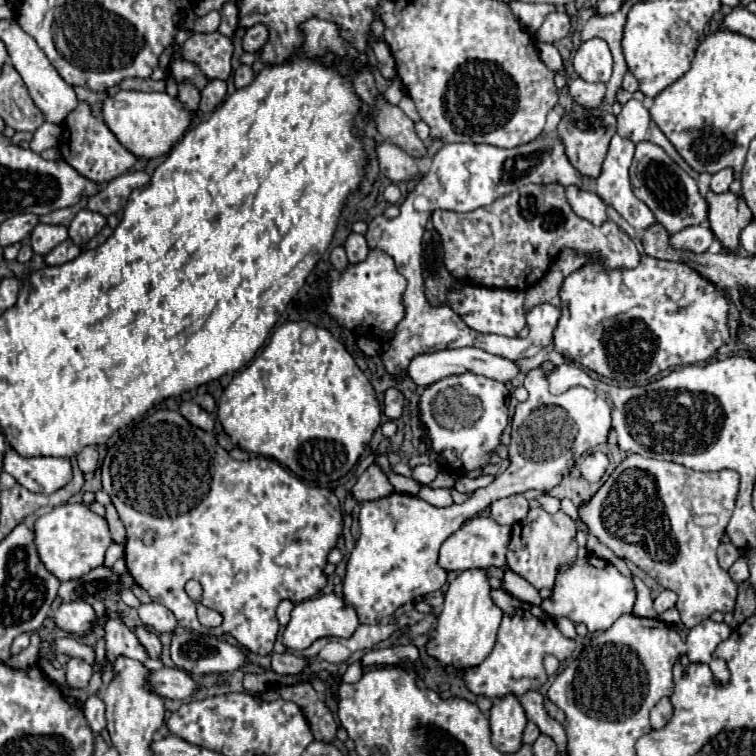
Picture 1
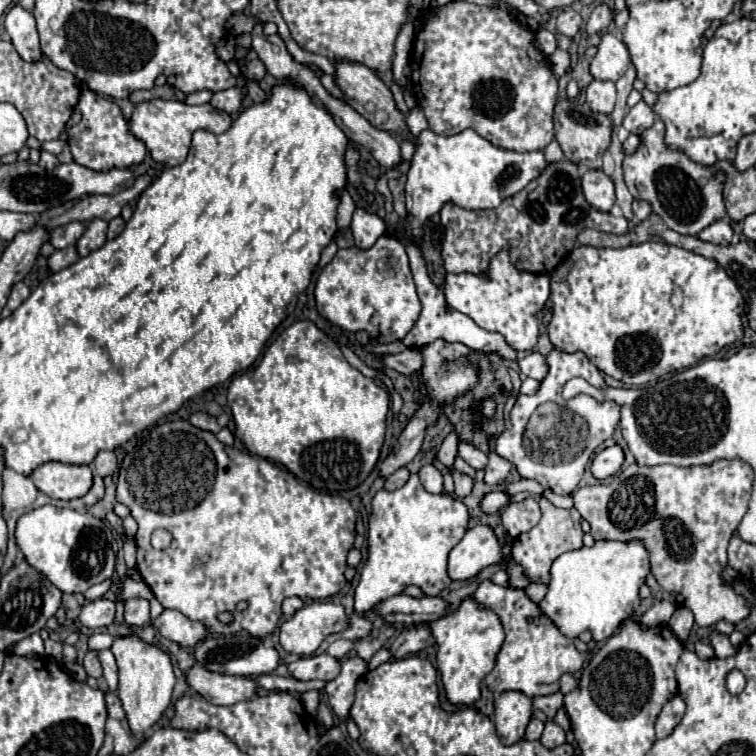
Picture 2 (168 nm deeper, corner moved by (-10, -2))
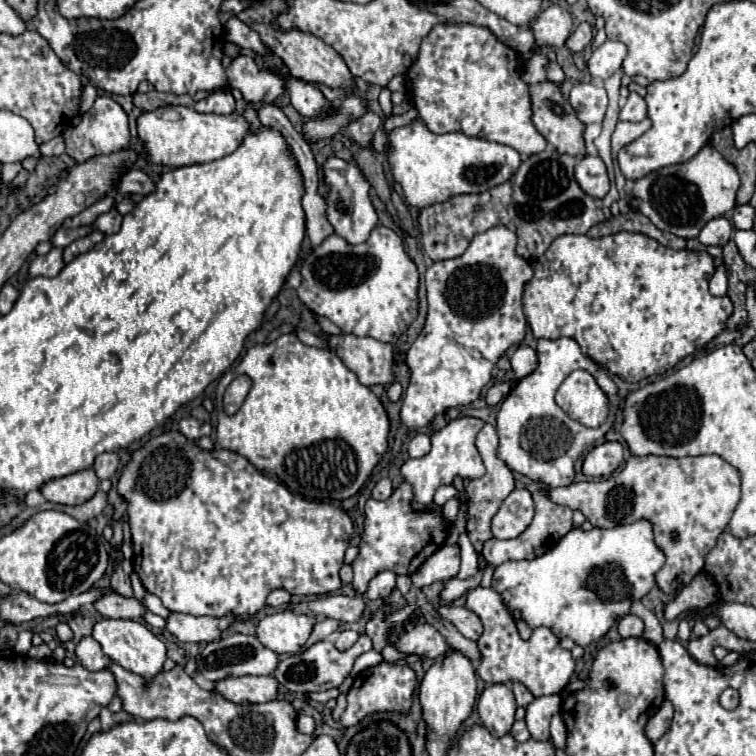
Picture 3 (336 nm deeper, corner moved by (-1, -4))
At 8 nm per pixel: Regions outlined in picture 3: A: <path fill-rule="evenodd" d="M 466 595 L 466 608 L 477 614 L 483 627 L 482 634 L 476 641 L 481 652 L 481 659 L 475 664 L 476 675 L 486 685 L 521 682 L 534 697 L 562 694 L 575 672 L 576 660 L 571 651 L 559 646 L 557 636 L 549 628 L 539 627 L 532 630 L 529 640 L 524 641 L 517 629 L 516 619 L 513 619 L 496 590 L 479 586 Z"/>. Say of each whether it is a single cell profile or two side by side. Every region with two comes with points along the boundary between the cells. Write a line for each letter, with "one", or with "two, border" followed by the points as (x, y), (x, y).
A: one

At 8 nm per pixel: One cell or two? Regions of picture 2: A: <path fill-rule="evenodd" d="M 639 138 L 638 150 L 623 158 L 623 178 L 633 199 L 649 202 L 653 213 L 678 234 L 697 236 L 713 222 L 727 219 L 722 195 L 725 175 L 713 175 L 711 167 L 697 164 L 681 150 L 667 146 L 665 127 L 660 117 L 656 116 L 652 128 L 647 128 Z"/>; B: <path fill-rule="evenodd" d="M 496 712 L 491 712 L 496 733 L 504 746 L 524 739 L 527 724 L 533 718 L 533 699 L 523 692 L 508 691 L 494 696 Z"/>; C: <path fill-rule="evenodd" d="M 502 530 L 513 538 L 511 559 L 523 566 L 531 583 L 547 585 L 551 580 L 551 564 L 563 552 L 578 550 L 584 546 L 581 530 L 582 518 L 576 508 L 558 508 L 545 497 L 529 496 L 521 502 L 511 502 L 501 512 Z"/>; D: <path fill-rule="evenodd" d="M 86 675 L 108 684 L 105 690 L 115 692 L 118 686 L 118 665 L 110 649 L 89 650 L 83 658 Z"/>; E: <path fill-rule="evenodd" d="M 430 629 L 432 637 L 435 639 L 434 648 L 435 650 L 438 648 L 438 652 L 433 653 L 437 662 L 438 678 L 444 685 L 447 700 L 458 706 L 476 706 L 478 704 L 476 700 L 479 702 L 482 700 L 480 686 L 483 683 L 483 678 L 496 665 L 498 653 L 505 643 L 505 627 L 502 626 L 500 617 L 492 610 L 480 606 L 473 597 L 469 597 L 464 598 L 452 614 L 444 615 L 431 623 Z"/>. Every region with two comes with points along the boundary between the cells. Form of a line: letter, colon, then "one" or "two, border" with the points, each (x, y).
A: one
B: one
C: two, border (538, 498), (539, 520), (527, 531), (513, 539)
D: two, border (97, 651), (96, 655), (102, 670), (102, 681)
E: one

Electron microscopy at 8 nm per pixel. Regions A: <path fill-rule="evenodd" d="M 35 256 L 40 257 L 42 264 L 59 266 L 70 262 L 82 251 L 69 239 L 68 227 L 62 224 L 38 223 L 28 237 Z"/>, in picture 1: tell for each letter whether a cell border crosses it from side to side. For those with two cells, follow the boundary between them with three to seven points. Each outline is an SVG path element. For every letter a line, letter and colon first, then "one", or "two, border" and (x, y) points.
A: two, border (68, 239), (66, 238), (55, 245), (41, 258)

